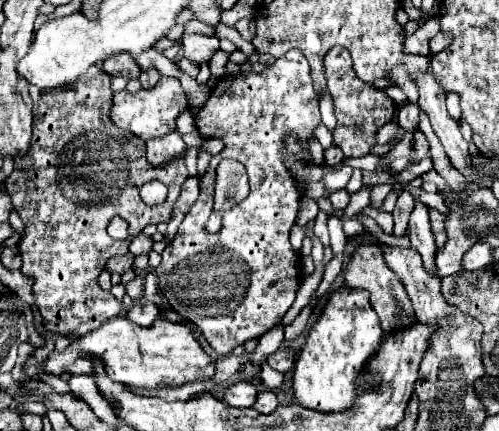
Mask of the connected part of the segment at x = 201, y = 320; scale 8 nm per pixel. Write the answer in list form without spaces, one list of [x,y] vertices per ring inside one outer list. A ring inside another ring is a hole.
[[[291,50],[285,56],[281,56],[275,62],[275,66],[267,68],[265,74],[241,72],[241,74],[223,76],[215,86],[213,94],[209,96],[207,104],[195,114],[197,130],[205,138],[207,138],[207,130],[217,130],[217,138],[225,142],[225,148],[219,156],[211,158],[211,164],[207,166],[207,174],[203,174],[199,182],[201,194],[185,214],[173,242],[165,246],[161,254],[163,260],[157,266],[155,274],[159,278],[159,290],[165,296],[167,304],[185,320],[193,322],[203,332],[203,336],[207,338],[207,342],[215,352],[225,354],[245,344],[251,338],[263,336],[277,322],[281,322],[285,312],[295,302],[295,294],[299,290],[299,274],[301,274],[301,266],[297,266],[297,262],[301,258],[297,256],[297,252],[289,242],[289,230],[295,224],[299,212],[299,190],[297,190],[297,180],[283,166],[283,150],[285,150],[283,136],[287,132],[295,132],[301,138],[303,146],[307,148],[309,136],[313,134],[313,128],[319,122],[321,122],[319,96],[313,90],[309,64],[299,50]],[[223,158],[243,162],[249,176],[251,194],[233,210],[223,214],[221,232],[217,236],[211,236],[205,234],[203,226],[213,210],[215,168]]]

